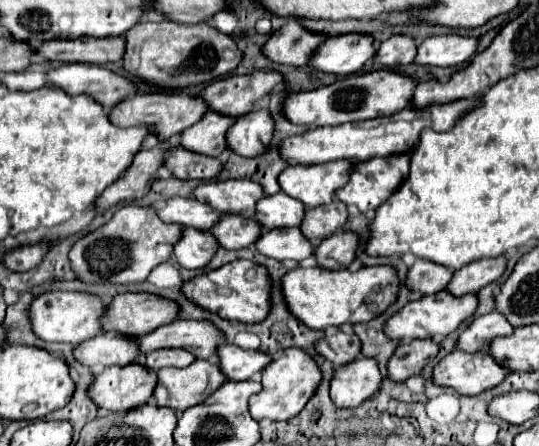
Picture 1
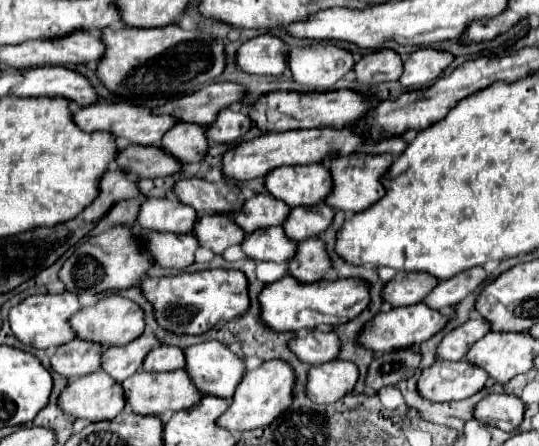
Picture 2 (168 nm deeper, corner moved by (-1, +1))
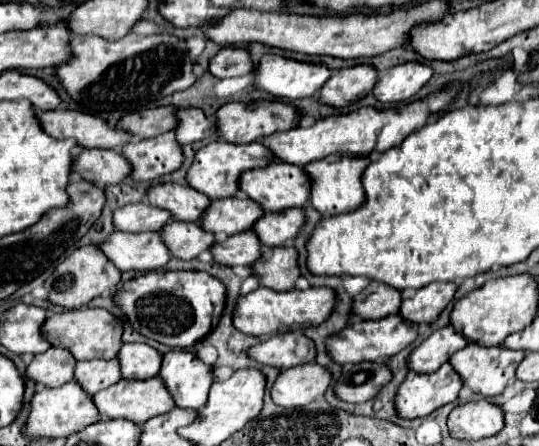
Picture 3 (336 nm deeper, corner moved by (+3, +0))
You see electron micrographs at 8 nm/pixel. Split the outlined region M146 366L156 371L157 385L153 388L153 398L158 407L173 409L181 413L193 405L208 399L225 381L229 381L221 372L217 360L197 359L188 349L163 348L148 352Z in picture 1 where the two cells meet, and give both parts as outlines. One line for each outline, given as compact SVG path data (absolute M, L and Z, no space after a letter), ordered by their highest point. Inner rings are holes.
M163 348L148 352L146 355L146 366L154 371L167 367L183 368L188 367L196 360L188 349L183 348Z
M196 359L191 365L183 368L167 367L156 370L157 385L153 388L153 398L158 407L173 409L181 413L193 405L208 399L225 381L229 381L224 372L221 372L217 360Z

